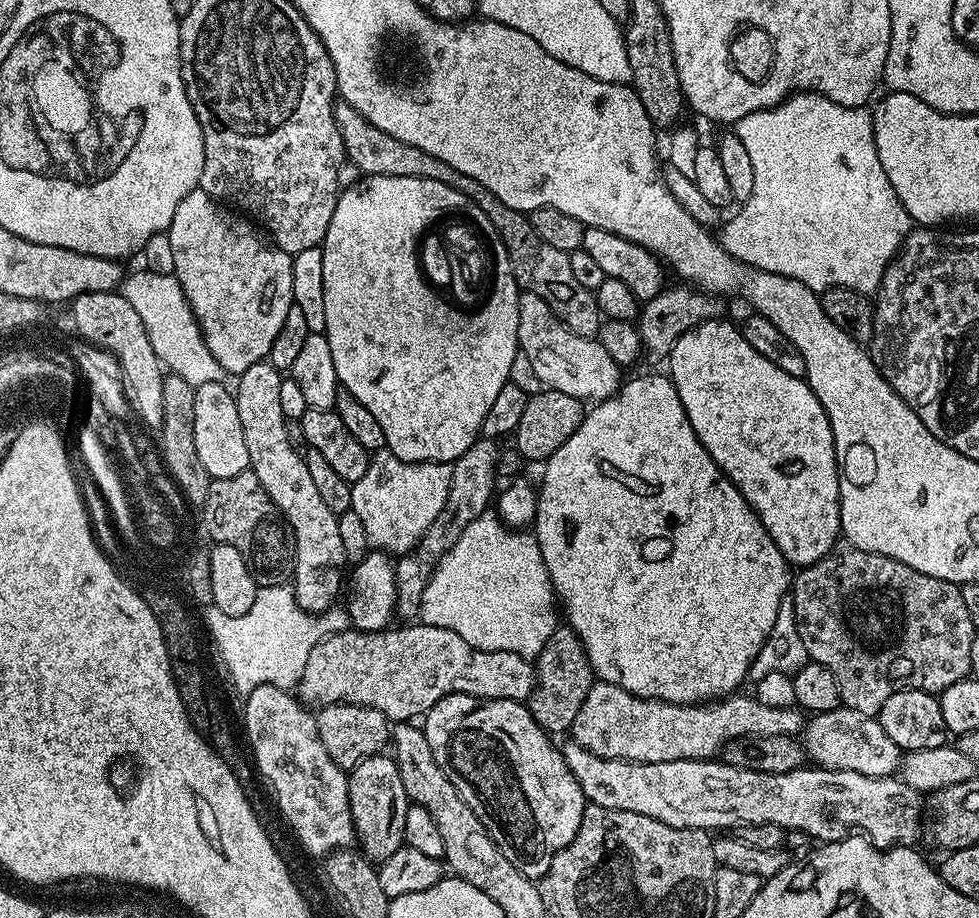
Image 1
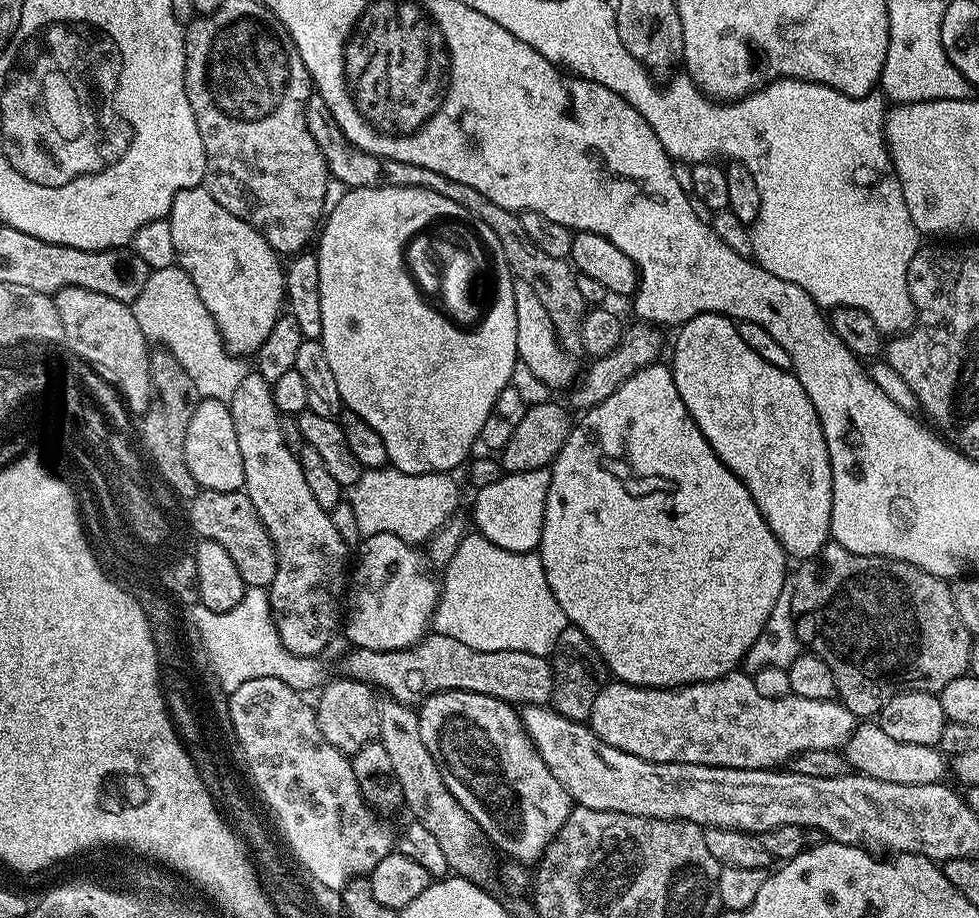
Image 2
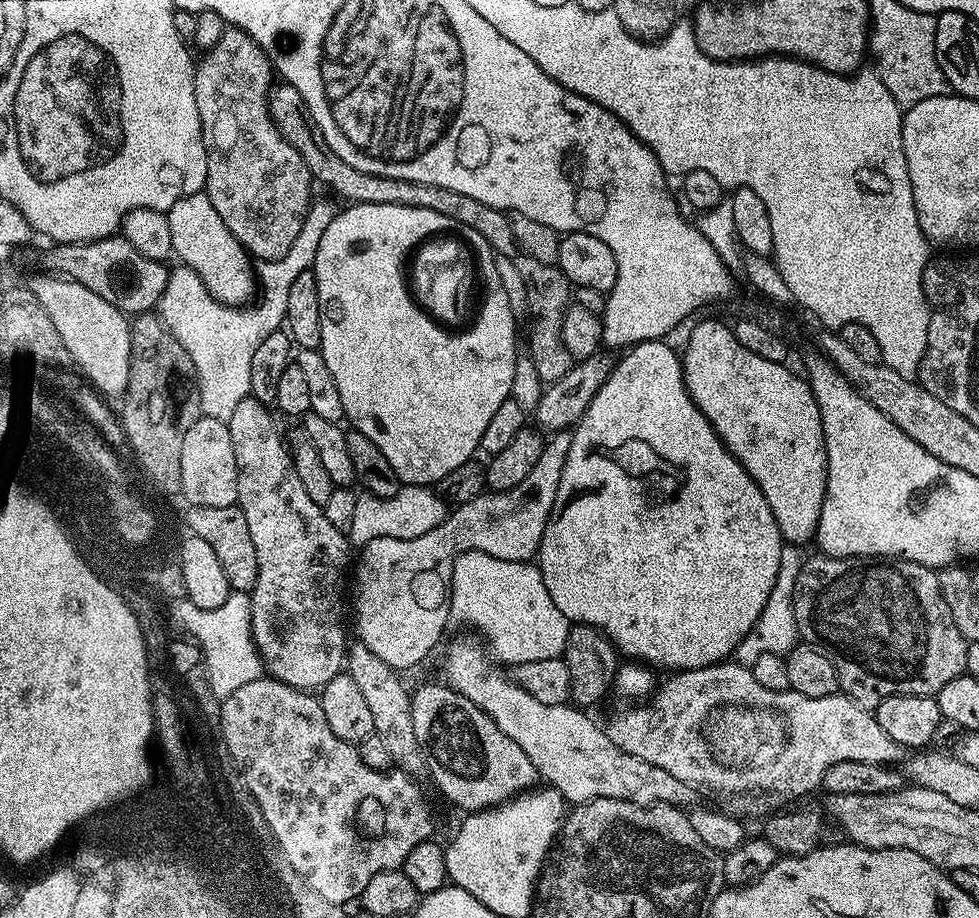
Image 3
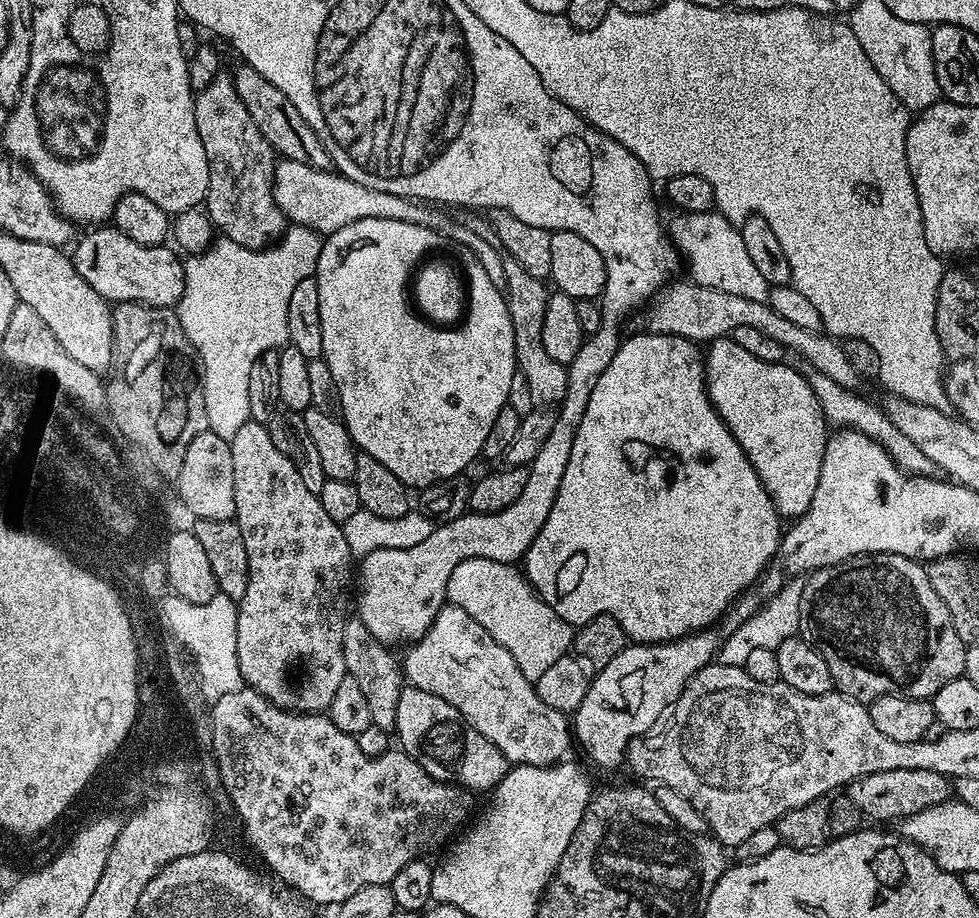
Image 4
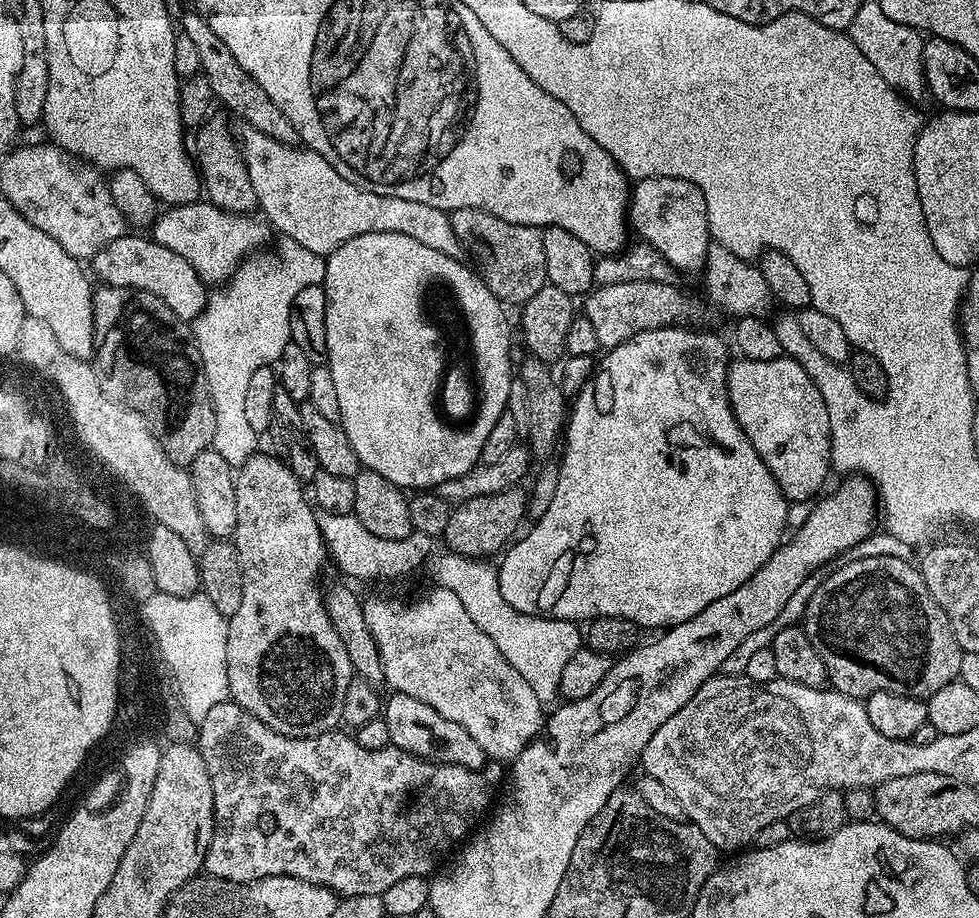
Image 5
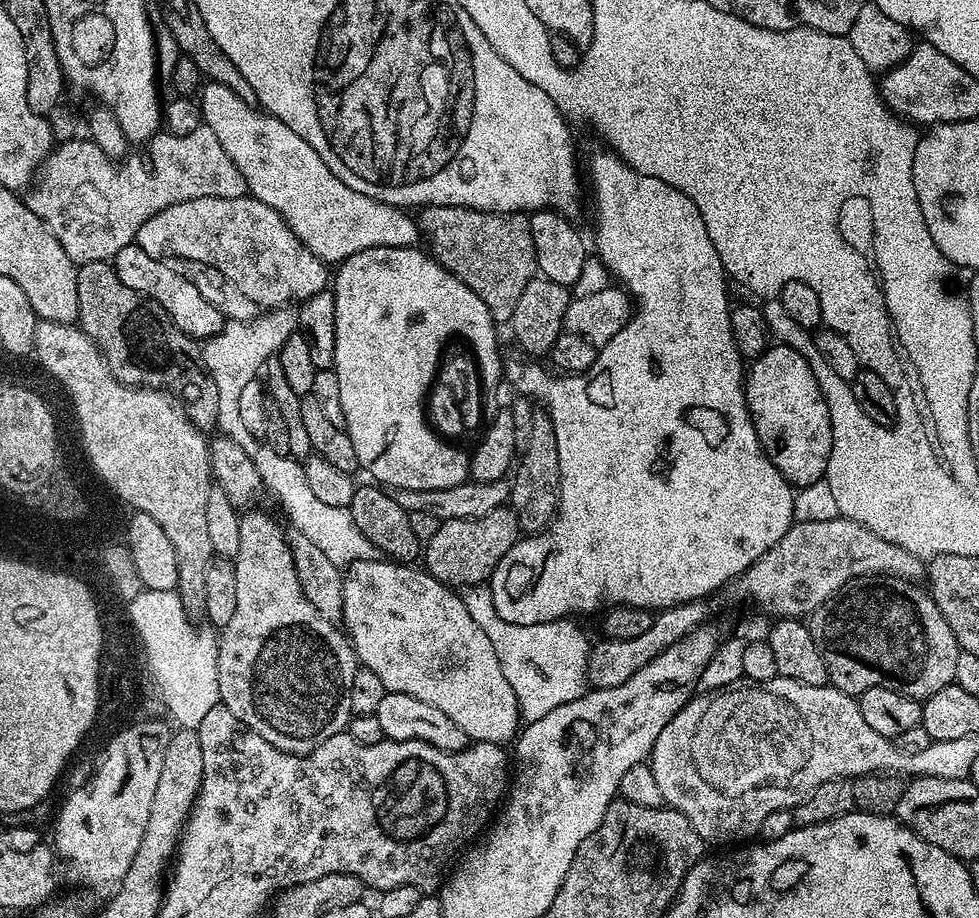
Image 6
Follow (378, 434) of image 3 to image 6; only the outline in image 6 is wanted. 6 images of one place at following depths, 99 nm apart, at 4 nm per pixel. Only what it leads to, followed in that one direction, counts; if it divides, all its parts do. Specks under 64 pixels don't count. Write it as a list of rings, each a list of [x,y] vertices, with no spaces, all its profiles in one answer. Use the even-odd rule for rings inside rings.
[[[416,246],[362,250],[341,260],[334,272],[332,368],[338,378],[338,394],[342,397],[343,429],[350,442],[354,442],[360,468],[368,471],[377,485],[392,490],[446,490],[446,486],[458,486],[469,479],[469,453],[439,435],[436,437],[428,429],[424,421],[426,409],[420,405],[420,392],[424,392],[424,384],[428,384],[428,376],[432,376],[436,348],[440,348],[440,340],[444,340],[448,332],[464,332],[464,336],[476,344],[480,365],[484,368],[488,412],[498,411],[496,391],[500,388],[500,380],[502,384],[500,344],[496,341],[498,325],[486,302],[482,302],[466,282],[443,268],[435,256],[420,250]]]

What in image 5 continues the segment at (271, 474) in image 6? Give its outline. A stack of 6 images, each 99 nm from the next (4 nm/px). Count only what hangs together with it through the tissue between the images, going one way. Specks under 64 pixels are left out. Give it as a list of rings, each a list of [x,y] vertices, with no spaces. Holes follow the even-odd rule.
[[[329,512],[319,517],[320,533],[324,539],[327,555],[340,567],[340,572],[349,581],[374,580],[378,576],[404,576],[420,564],[420,556],[424,556],[434,546],[434,540],[426,534],[412,531],[404,538],[378,538],[378,534],[370,534],[362,522],[358,522],[355,514],[351,516],[335,516]]]

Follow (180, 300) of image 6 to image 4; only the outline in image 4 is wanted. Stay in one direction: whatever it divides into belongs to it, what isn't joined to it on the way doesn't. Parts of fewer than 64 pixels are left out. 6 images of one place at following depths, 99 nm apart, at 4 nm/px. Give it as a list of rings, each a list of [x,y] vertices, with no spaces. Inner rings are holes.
[[[96,226],[85,232],[88,233],[81,240],[79,237],[71,249],[72,264],[78,274],[98,290],[103,300],[113,305],[138,302],[170,309],[180,303],[184,289],[184,260],[175,251],[172,253],[168,246],[138,245],[115,226]]]

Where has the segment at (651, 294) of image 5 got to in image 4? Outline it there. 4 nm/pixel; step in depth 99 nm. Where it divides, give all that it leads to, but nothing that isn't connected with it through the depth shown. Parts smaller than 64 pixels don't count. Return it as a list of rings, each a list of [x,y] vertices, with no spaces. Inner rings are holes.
[[[693,282],[686,284],[669,283],[651,301],[648,312],[647,331],[661,336],[675,336],[682,340],[693,342],[711,342],[720,340],[724,336],[731,336],[738,326],[751,326],[757,328],[761,334],[774,338],[789,353],[797,352],[798,355],[808,360],[807,365],[826,374],[828,378],[838,382],[838,386],[859,389],[862,378],[850,366],[846,359],[843,343],[833,338],[828,332],[821,330],[802,330],[802,326],[794,326],[782,314],[774,314],[774,310],[767,303],[750,301],[747,298],[726,294],[723,290],[711,289],[710,286],[702,286]]]

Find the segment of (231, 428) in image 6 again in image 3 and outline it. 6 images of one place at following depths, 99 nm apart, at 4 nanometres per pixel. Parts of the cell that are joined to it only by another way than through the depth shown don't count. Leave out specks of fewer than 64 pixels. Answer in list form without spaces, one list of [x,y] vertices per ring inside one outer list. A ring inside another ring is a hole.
[[[317,199],[308,209],[308,216],[294,246],[281,260],[265,260],[258,268],[258,299],[253,306],[233,306],[218,302],[206,290],[202,278],[194,270],[176,266],[168,273],[166,290],[158,305],[160,321],[182,342],[190,362],[194,362],[196,381],[200,387],[199,411],[203,415],[228,421],[230,414],[250,394],[250,362],[267,336],[281,331],[285,323],[286,302],[290,285],[298,274],[309,271],[318,254],[318,242],[326,234],[326,226],[334,222],[338,208],[328,200]]]

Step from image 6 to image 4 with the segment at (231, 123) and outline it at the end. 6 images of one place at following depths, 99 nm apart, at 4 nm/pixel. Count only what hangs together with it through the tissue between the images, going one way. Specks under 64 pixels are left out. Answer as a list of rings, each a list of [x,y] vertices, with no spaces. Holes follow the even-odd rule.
[[[281,159],[276,165],[276,175],[272,177],[272,197],[276,200],[278,210],[282,210],[285,221],[301,224],[321,234],[337,232],[342,230],[342,226],[358,222],[362,218],[394,218],[396,222],[414,222],[427,228],[435,228],[436,231],[445,233],[448,239],[469,248],[474,258],[478,258],[482,270],[490,274],[490,282],[494,282],[494,286],[501,290],[506,286],[505,253],[492,240],[478,238],[478,234],[474,234],[474,230],[466,230],[462,222],[451,224],[440,213],[443,211],[413,202],[407,196],[370,190],[370,186],[362,186],[335,170],[311,168],[302,162]]]

